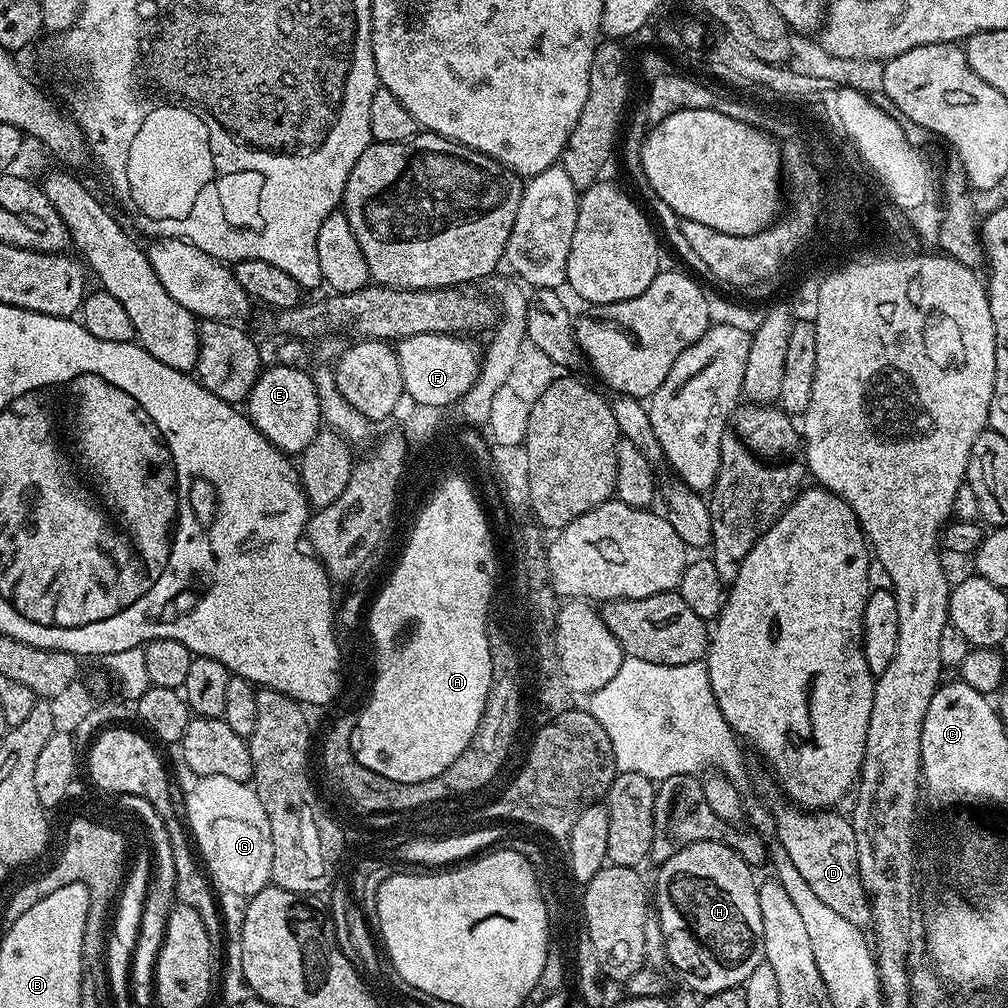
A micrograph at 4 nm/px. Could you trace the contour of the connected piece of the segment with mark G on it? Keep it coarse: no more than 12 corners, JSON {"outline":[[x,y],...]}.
{"outline":[[201,776],[186,824],[211,883],[269,887],[274,842],[255,787]]}

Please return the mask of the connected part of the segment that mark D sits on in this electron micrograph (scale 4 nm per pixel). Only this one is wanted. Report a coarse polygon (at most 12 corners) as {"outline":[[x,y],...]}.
{"outline":[[775,805],[810,890],[861,930],[872,903],[847,815]]}

